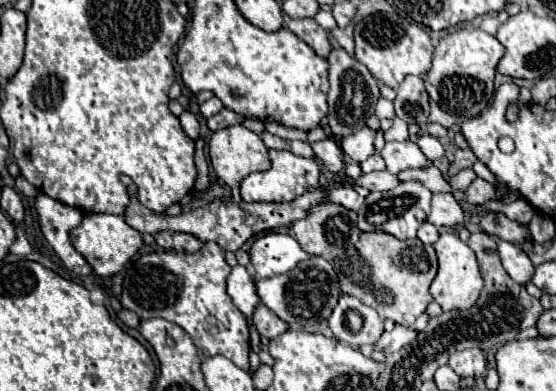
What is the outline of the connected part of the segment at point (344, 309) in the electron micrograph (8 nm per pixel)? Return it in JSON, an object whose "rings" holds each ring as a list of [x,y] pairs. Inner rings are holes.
{"rings":[[[341,295],[329,317],[329,327],[341,343],[351,347],[373,345],[383,333],[383,321],[377,311],[351,295]]]}

